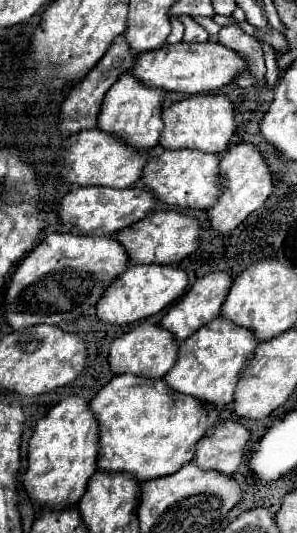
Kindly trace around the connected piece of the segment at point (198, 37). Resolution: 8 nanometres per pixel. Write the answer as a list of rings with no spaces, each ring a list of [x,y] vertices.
[[[181,16],[179,20],[185,24],[183,42],[205,42],[209,38],[209,34],[205,32],[205,28],[197,26],[197,22],[191,16]]]

